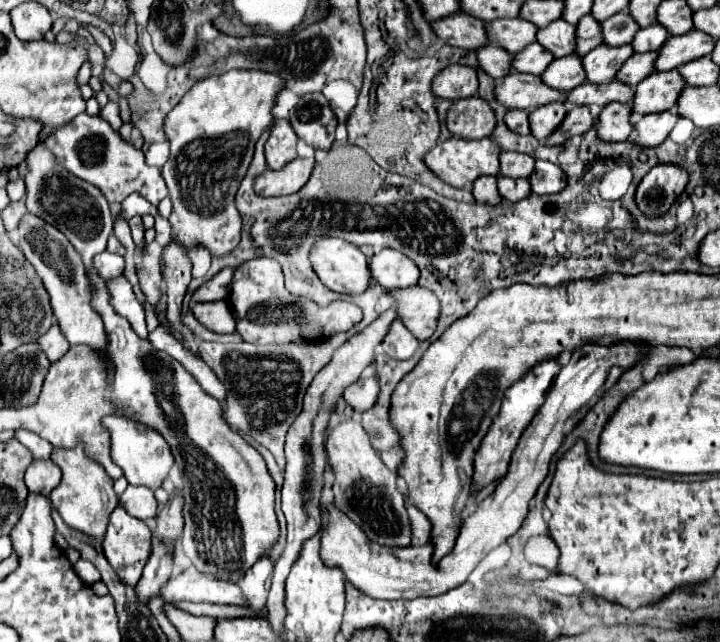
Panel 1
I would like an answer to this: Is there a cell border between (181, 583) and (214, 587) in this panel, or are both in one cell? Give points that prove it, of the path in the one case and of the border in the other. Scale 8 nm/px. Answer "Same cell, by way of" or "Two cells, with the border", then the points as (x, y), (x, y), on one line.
Same cell, by way of (198, 585)

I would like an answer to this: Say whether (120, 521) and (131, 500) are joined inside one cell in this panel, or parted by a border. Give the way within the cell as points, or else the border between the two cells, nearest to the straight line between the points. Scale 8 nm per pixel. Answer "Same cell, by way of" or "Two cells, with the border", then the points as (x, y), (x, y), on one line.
Two cells, with the border (119, 505), (123, 506), (130, 516), (138, 518), (138, 520), (144, 521)

